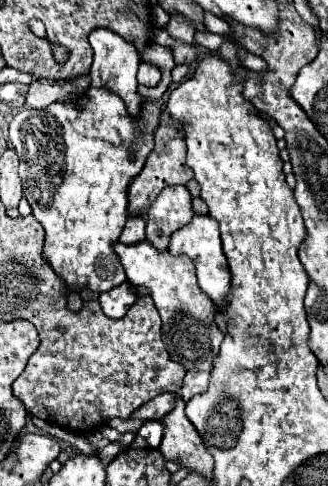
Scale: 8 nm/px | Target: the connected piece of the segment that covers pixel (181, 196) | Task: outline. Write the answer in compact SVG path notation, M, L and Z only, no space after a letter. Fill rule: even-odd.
M185 186L163 188L147 216L147 240L159 252L165 252L169 248L169 236L189 224L193 216L195 210L191 206L191 194Z

